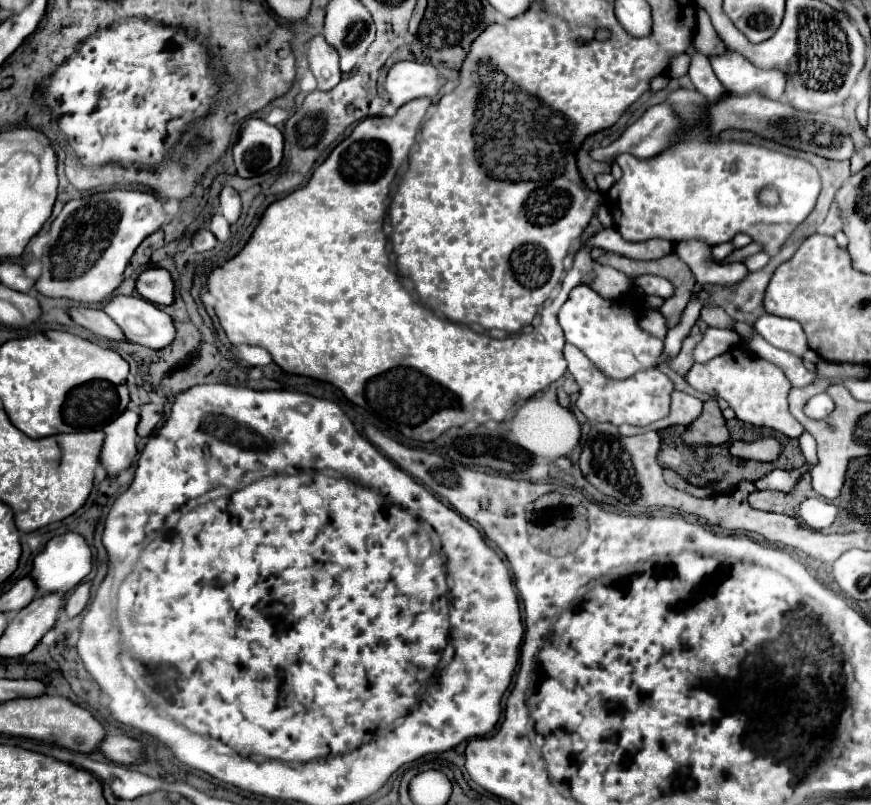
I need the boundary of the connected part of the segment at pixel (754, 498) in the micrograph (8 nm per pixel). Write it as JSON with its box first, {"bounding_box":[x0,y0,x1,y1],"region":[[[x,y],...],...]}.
{"bounding_box":[748,477,814,517],"region":[[[804,477],[796,483],[796,487],[790,493],[782,491],[764,490],[751,493],[748,498],[750,507],[760,511],[772,511],[772,513],[786,513],[790,517],[798,517],[798,505],[806,499],[814,497],[810,477]]]}

